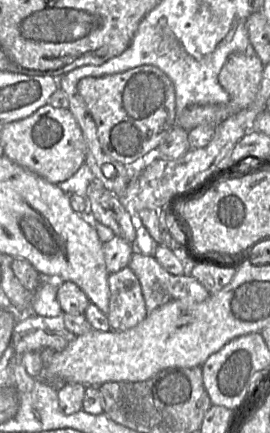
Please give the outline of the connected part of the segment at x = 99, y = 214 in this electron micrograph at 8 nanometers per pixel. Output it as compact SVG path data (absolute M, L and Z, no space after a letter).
M96 178L88 186L86 198L92 221L111 228L115 236L129 243L134 242L136 231L132 221L132 212L125 202L121 202Z

